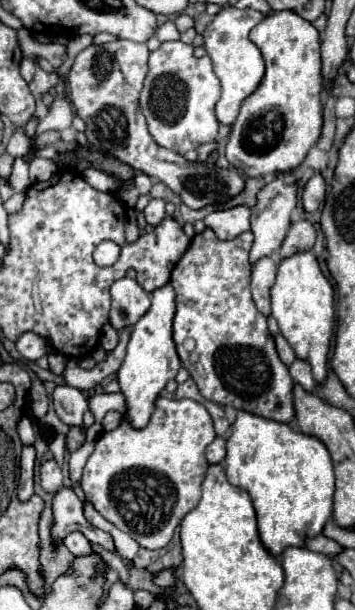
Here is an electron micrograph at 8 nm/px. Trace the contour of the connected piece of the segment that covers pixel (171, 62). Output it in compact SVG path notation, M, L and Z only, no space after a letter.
M163 42L149 56L149 72L141 90L141 110L149 124L151 138L161 146L177 154L199 148L205 142L213 142L219 130L215 118L215 104L221 96L219 80L213 72L209 56L195 58L193 46L177 42Z

